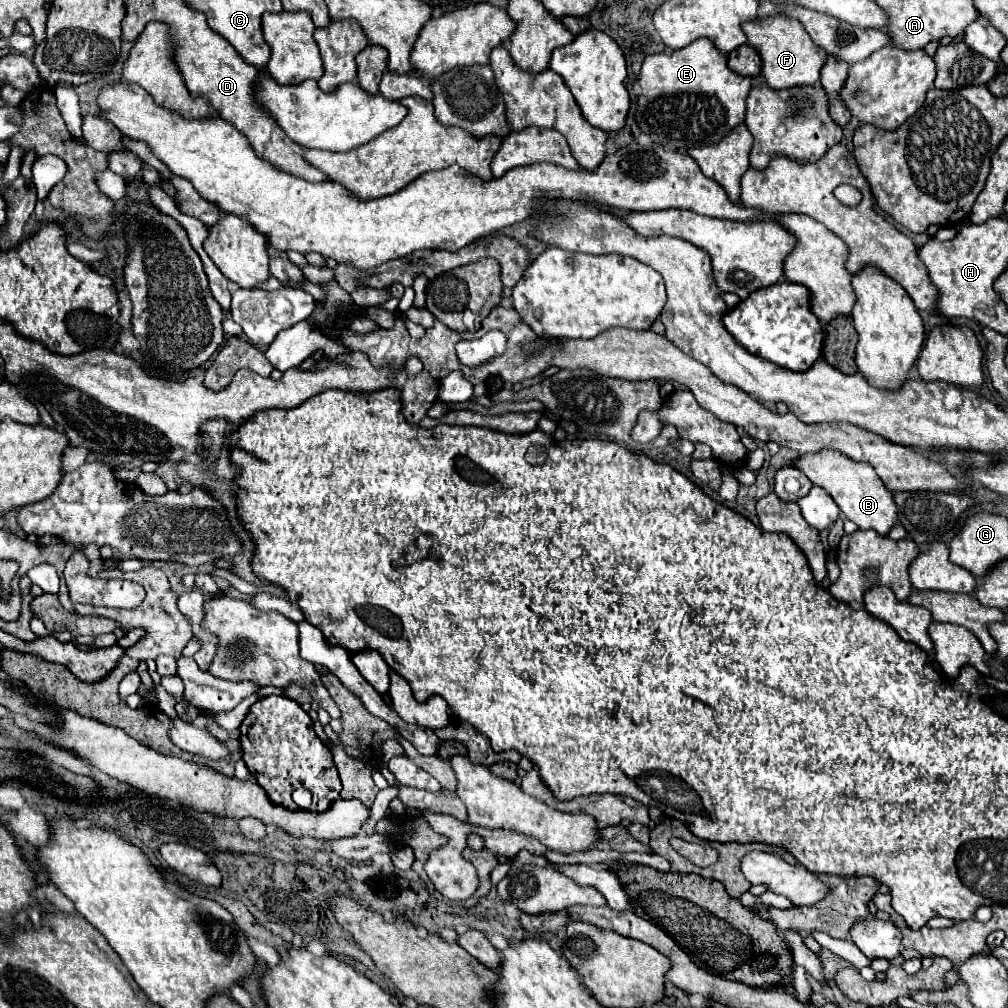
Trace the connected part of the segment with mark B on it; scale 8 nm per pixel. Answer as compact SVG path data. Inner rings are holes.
M824 450L824 452L800 454L798 458L792 460L792 466L800 468L812 480L814 486L820 486L826 492L830 492L830 496L834 498L834 502L838 504L842 514L848 520L852 520L860 530L870 530L872 528L878 534L886 536L890 532L890 528L898 522L892 492L886 490L886 486L876 476L876 472L870 464L848 460L846 456L840 456L840 452Z

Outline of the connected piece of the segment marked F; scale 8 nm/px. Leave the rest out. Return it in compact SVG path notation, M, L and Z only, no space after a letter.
M772 14L744 22L742 30L748 36L748 44L756 48L762 58L762 78L770 88L782 90L802 84L816 84L820 80L820 68L826 60L826 52L824 48L812 44L812 38L804 32L804 26L798 20L784 14Z

